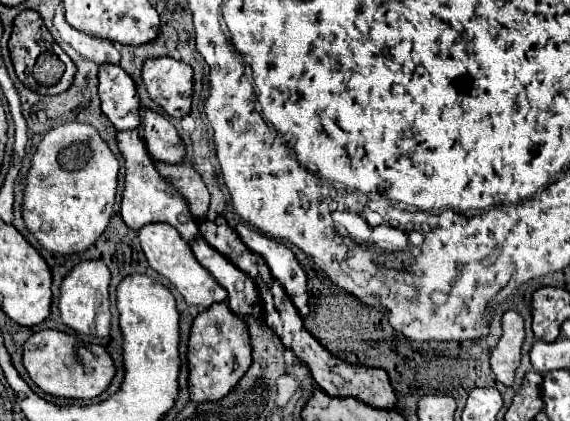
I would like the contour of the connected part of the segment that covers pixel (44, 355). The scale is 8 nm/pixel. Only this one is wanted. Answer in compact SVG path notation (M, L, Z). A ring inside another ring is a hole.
M41 330L29 336L23 346L23 364L31 376L31 380L47 394L61 396L61 398L77 398L77 400L91 400L105 392L115 376L115 364L109 352L99 344L89 344L89 352L93 354L91 370L87 372L77 354L77 340L71 334L59 330Z

